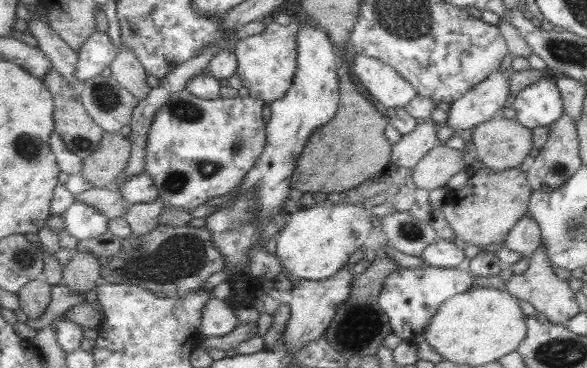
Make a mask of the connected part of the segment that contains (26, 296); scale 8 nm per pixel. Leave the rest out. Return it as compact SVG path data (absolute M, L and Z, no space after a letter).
M43 278L31 280L17 295L29 318L40 319L52 301L52 285Z

